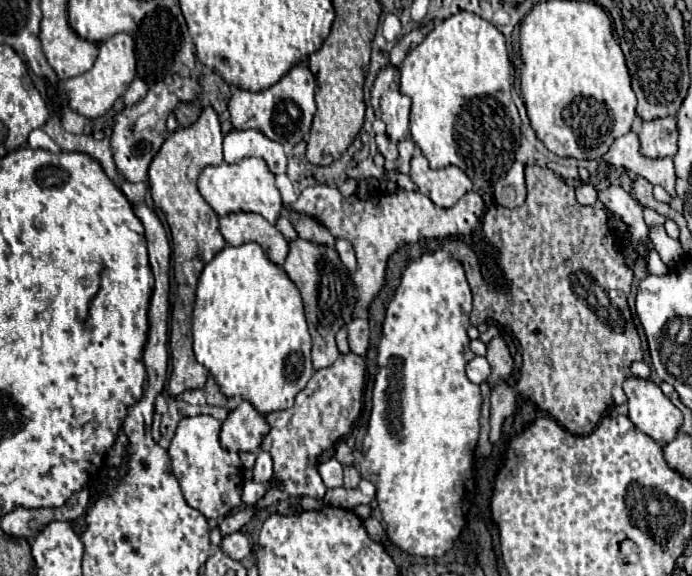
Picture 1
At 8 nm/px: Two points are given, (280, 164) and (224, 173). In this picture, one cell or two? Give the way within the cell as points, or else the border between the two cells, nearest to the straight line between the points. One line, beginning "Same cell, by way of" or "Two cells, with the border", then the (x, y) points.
Two cells, with the border (224, 161), (227, 164), (236, 164), (245, 158), (262, 158), (262, 161), (266, 162), (269, 170), (276, 175)

